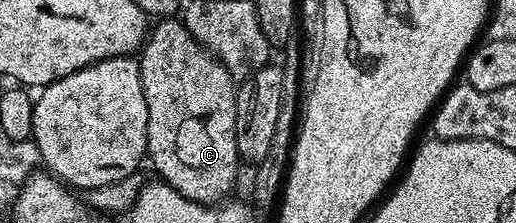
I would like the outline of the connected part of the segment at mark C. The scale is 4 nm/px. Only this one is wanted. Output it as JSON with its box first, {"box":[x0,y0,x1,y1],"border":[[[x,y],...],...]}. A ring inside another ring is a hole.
{"box":[139,19,238,205],"border":[[[178,19],[159,20],[148,33],[139,54],[140,80],[147,107],[147,160],[152,163],[163,182],[171,185],[195,203],[214,205],[225,200],[238,177],[236,145],[236,83],[232,75],[218,62]]]}

